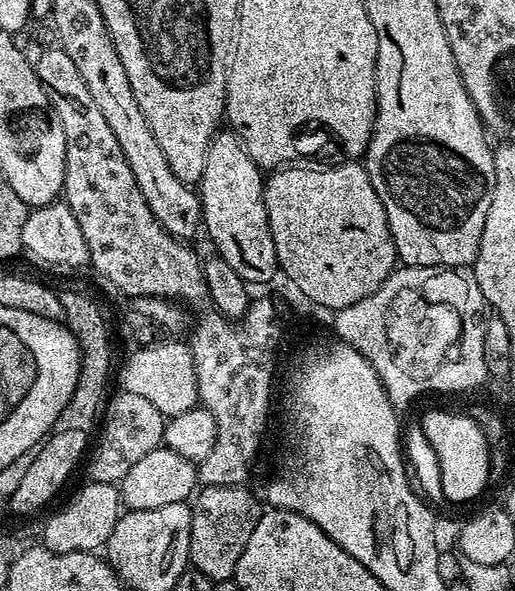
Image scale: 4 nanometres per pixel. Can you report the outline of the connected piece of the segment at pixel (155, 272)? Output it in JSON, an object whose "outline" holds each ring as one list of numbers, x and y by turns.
{"outline":[[52,46,40,57,35,57,34,67,48,96,48,108,56,115,53,116,55,123,60,124,62,134,66,134,66,174,62,200,70,206,74,218,78,218,78,226,82,226,82,238,86,238,90,268,102,279,109,280,118,291,124,292,125,297,160,296,184,306,205,303,208,300,208,287,204,281,201,257,196,257,191,243,171,236,158,222,158,218,154,218,150,206,146,206,146,198,142,198,142,190,138,190,138,182,134,182,130,162,126,162,126,154,122,154,118,138,114,138,106,117,98,111,90,90,86,90,86,82,82,82,82,74,78,74,74,61,59,46]]}

